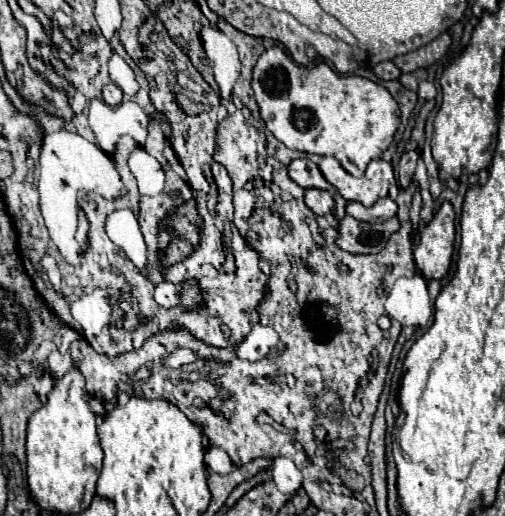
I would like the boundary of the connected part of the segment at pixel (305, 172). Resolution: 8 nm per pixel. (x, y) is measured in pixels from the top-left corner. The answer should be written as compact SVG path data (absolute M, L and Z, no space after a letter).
M299 158L293 160L289 164L289 176L291 180L295 180L301 188L319 188L319 190L327 190L331 194L335 194L337 190L325 180L325 176L321 176L321 170L317 168L315 160L311 158Z

